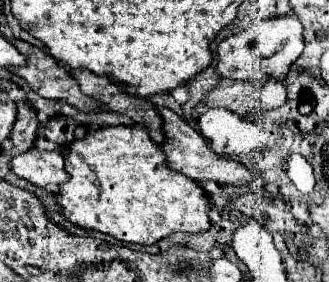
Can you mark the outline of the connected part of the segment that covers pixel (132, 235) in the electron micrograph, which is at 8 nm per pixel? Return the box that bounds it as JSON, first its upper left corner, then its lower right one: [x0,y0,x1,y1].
[56,125,210,245]

